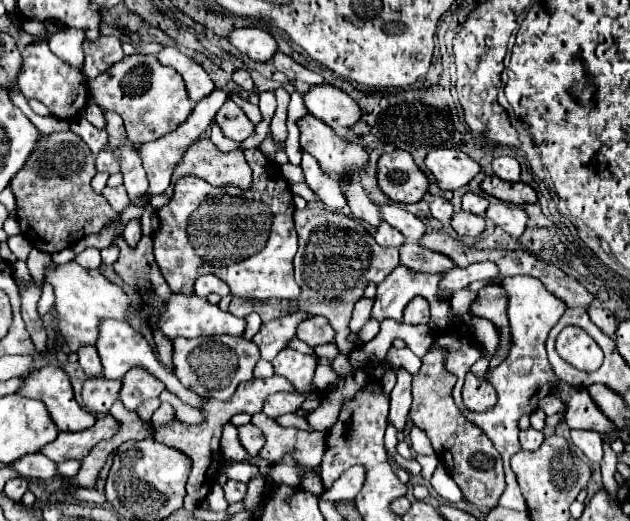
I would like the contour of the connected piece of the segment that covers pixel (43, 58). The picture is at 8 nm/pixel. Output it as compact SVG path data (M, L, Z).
M32 44L22 50L22 70L20 70L20 80L18 80L18 90L26 98L36 98L40 100L52 116L74 122L80 118L86 102L88 102L88 90L86 90L86 78L72 66L68 66L64 60L54 56L48 48L48 44Z

